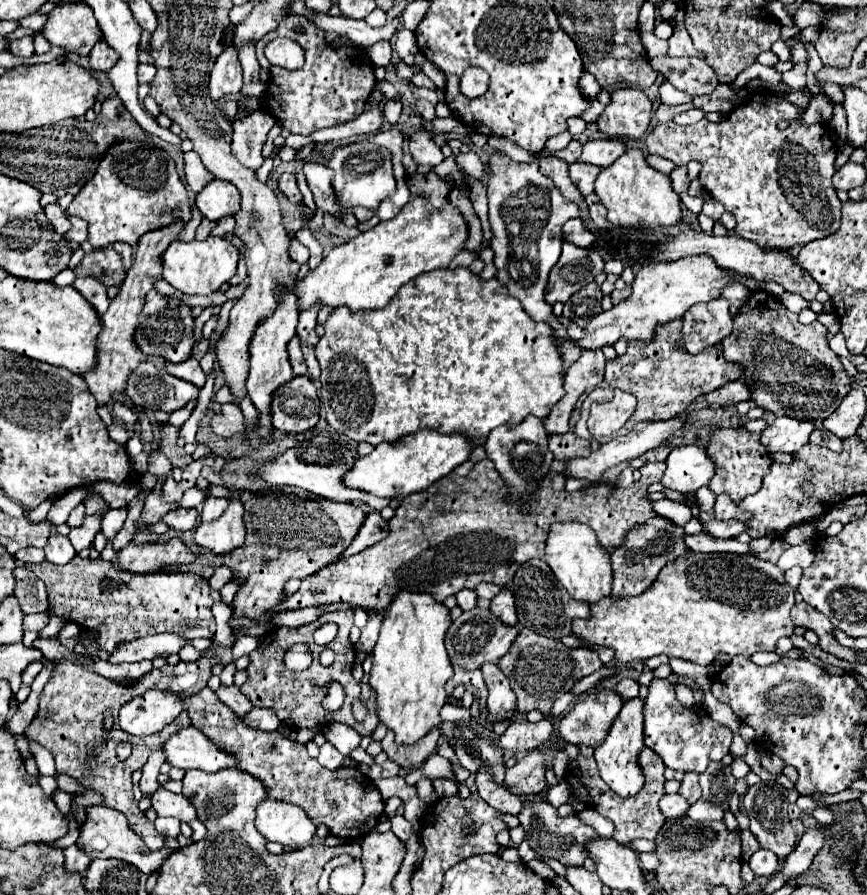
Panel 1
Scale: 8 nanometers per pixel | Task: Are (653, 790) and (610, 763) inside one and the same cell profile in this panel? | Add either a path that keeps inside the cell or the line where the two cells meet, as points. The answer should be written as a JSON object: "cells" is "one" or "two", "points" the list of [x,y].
{"cells":"two","points":[[594,757],[598,771],[605,784],[614,793],[628,798],[640,792],[645,783],[640,764],[638,763],[638,755],[644,745]]}

